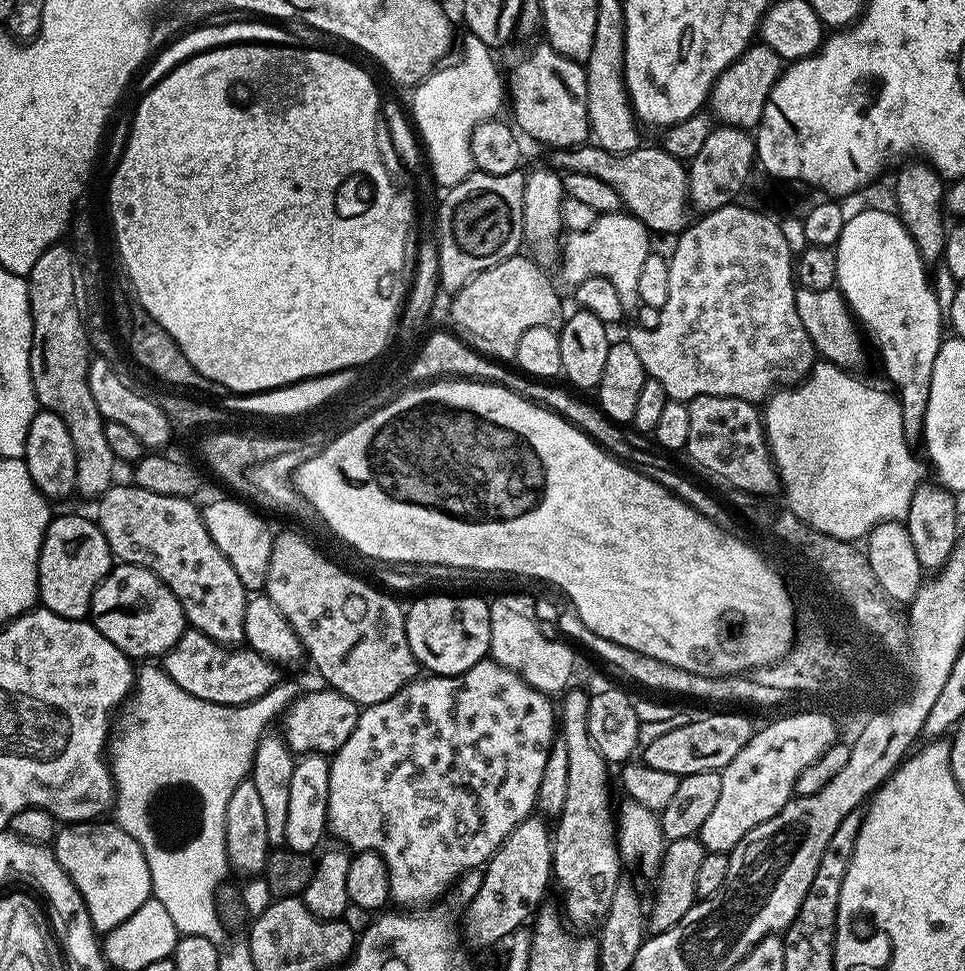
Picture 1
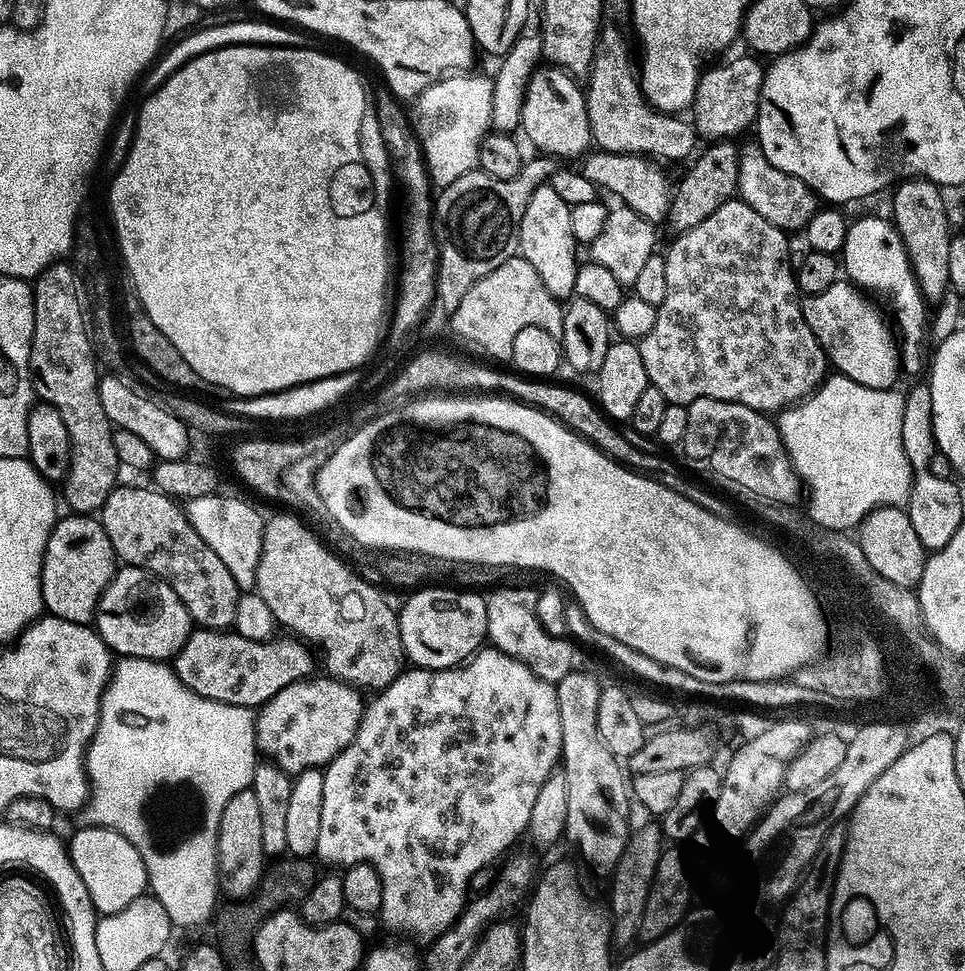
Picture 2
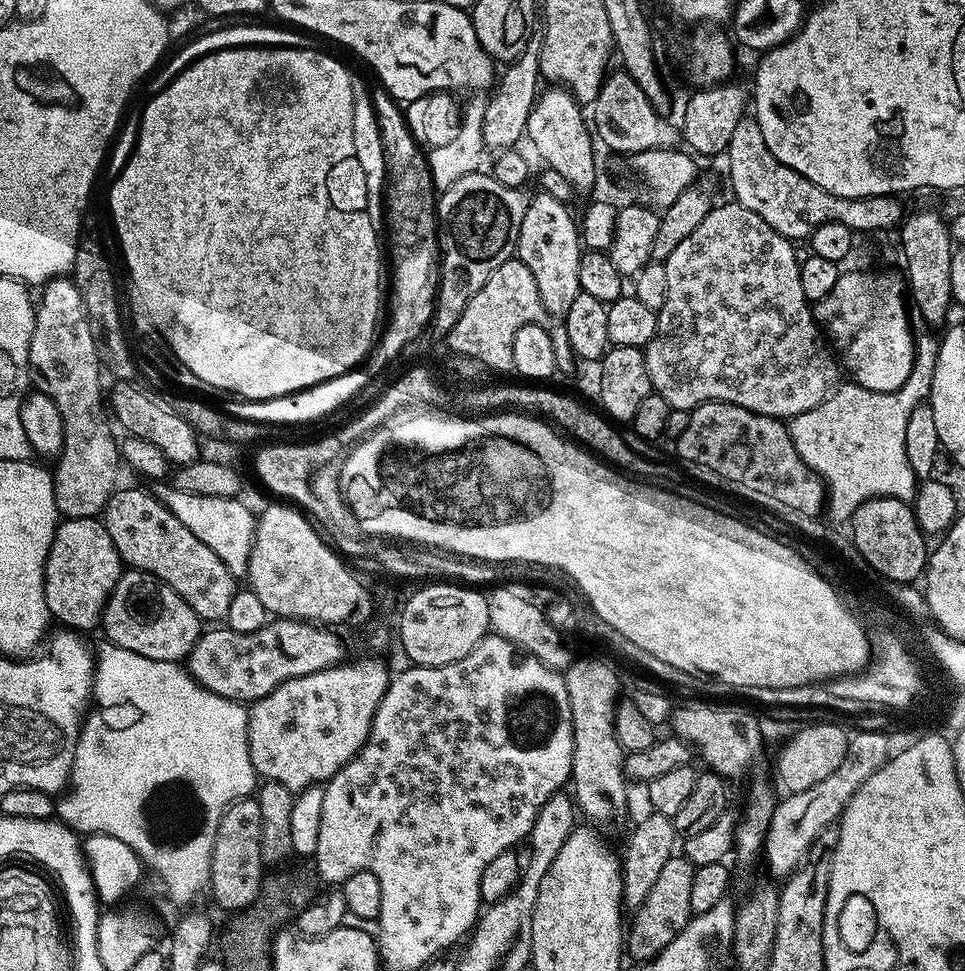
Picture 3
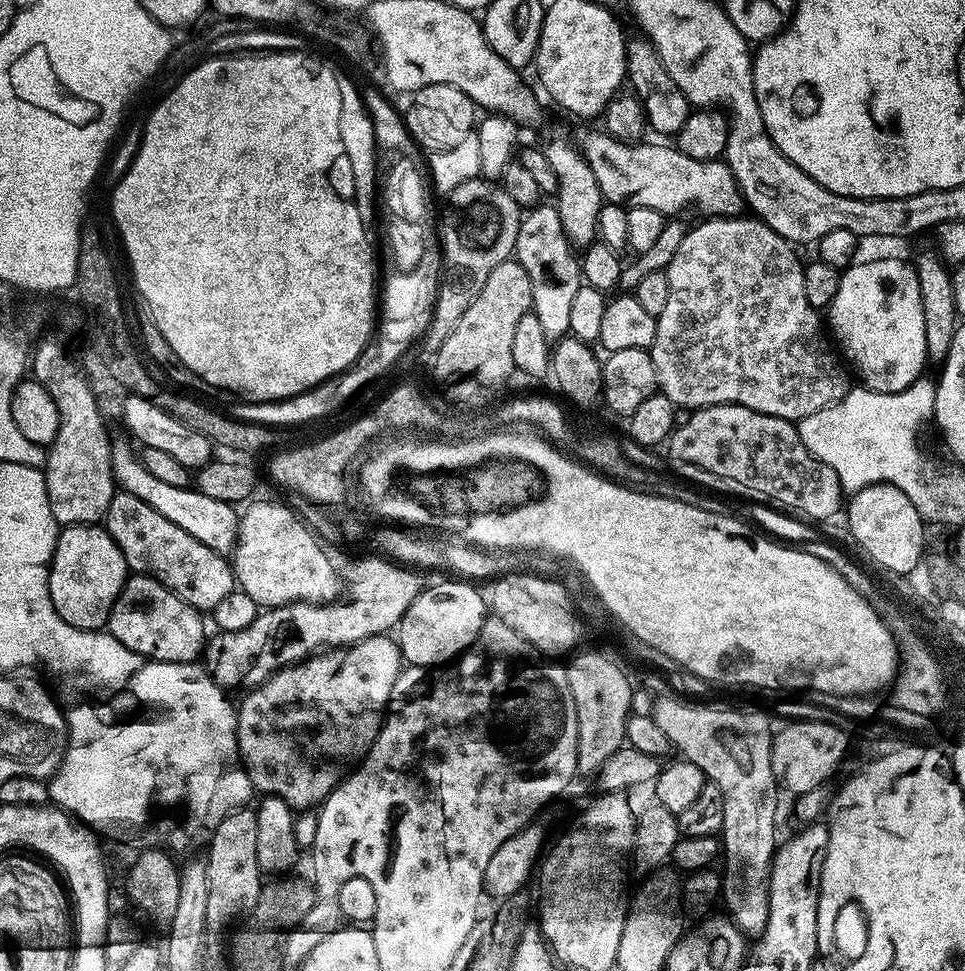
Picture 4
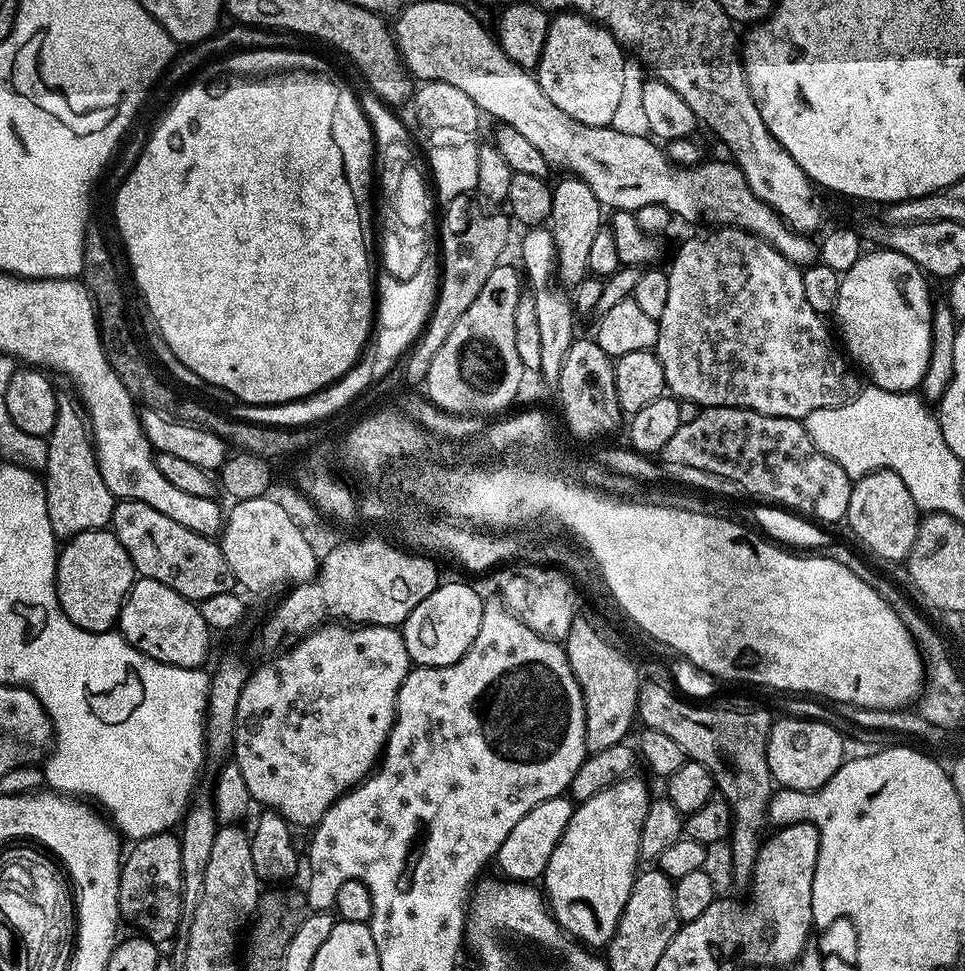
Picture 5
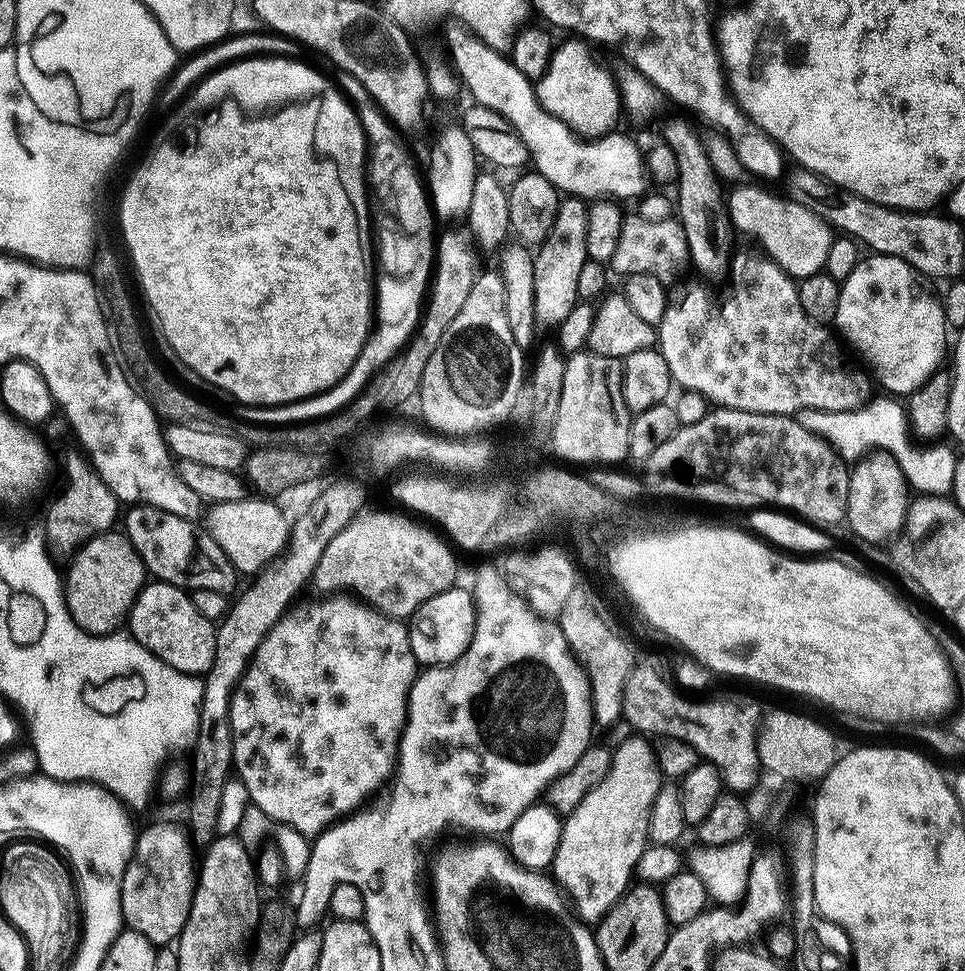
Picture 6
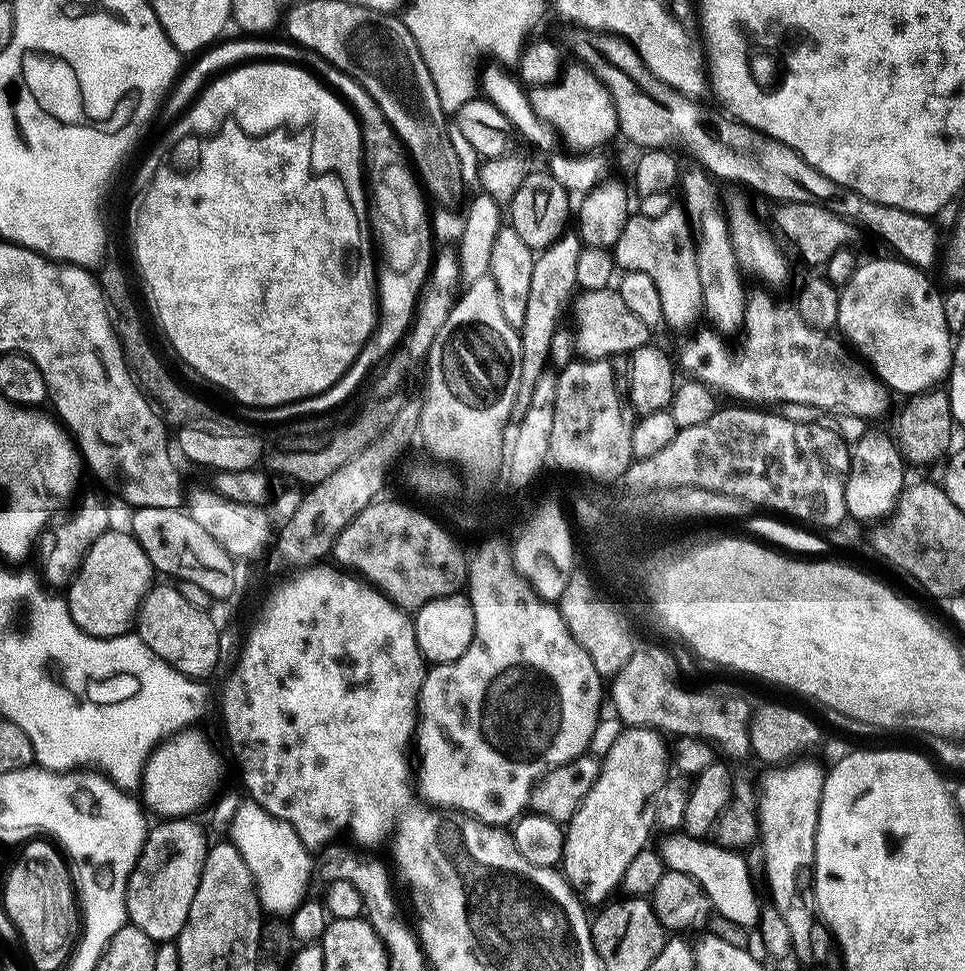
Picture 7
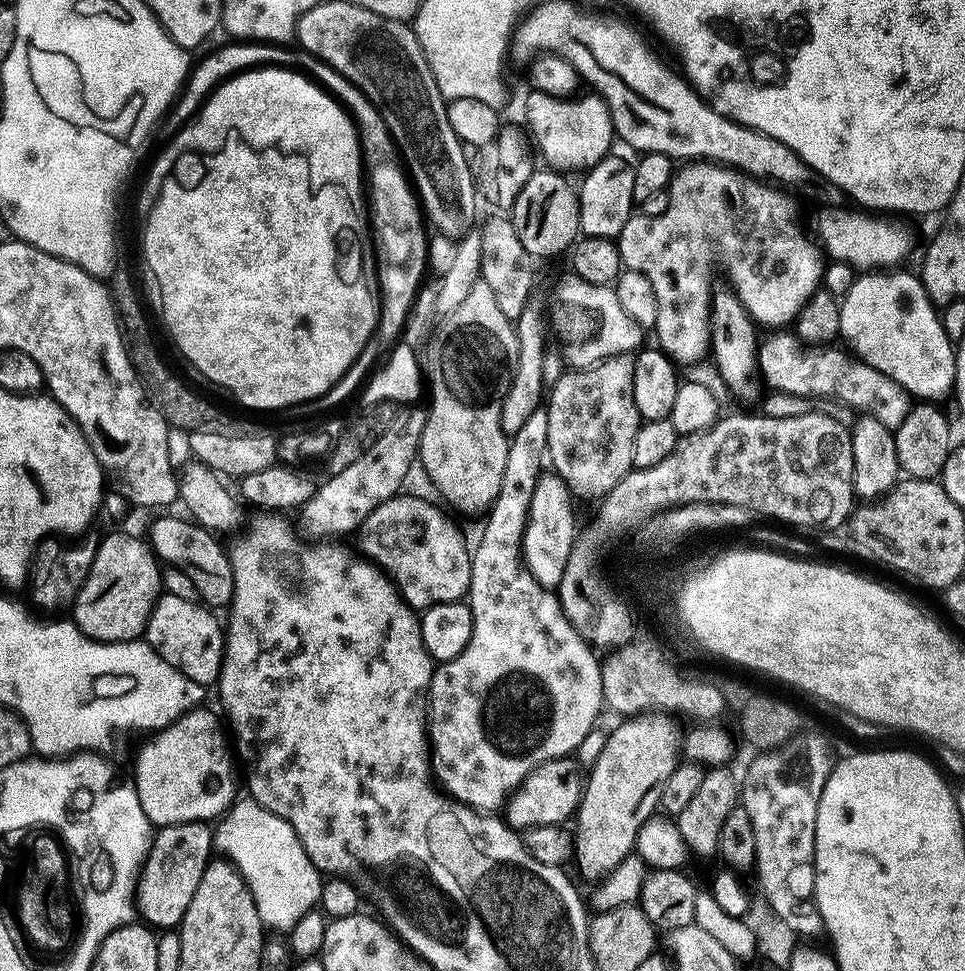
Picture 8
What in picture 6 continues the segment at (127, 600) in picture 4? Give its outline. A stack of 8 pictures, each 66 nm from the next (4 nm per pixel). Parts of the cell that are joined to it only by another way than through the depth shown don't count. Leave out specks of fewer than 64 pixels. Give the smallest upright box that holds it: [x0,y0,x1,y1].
[126,583,216,677]

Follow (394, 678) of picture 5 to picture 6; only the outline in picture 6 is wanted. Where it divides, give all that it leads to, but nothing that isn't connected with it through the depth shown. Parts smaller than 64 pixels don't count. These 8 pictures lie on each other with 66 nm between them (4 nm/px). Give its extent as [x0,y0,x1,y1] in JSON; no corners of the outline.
[230,598,418,838]

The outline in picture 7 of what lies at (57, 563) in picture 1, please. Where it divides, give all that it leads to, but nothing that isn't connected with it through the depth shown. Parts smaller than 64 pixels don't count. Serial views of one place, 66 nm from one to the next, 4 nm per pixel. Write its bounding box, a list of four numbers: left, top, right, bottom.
[66,530,154,636]

